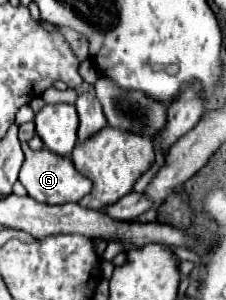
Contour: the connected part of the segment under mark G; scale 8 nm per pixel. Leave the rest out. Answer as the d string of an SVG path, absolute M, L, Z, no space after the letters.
M21 142L23 152L25 152L25 162L19 172L19 182L25 186L27 194L45 204L67 204L67 202L79 202L85 194L91 190L91 180L79 174L73 166L73 162L65 156L53 154L51 150L31 150L27 142Z

